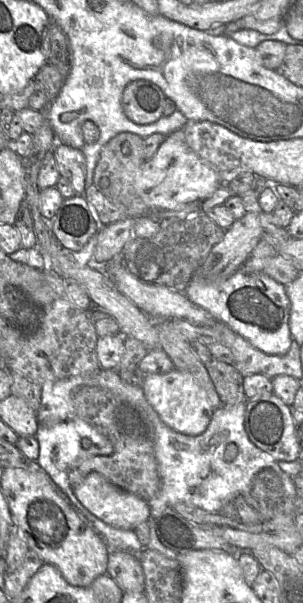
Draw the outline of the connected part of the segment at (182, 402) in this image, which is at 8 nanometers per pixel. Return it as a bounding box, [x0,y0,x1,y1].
[142,368,215,435]

